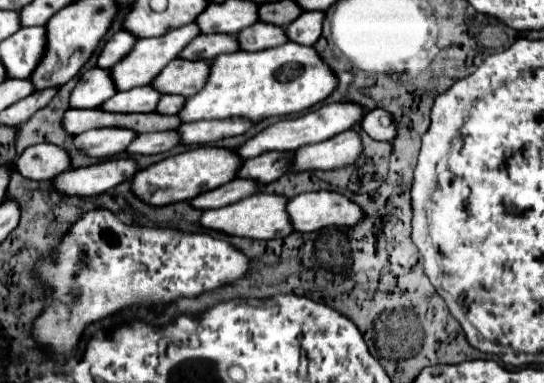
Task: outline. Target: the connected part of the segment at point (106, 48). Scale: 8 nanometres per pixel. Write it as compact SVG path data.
M119 31L115 33L101 49L99 57L97 57L97 67L101 69L111 69L115 63L119 63L125 53L131 51L131 47L135 45L135 37L129 31Z

